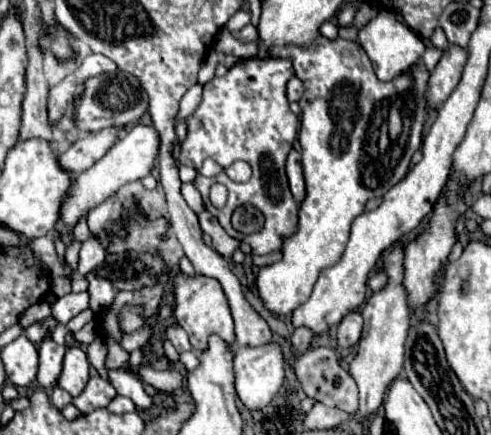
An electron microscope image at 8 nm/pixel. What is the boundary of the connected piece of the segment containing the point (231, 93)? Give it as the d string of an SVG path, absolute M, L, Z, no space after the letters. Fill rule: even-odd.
M241 59L237 61L227 75L213 77L203 87L203 99L193 115L187 119L187 135L181 143L179 163L197 169L195 187L201 191L205 207L211 215L215 215L221 227L235 239L245 241L253 247L253 253L265 255L281 249L281 237L291 235L297 227L297 211L287 175L285 175L285 159L297 137L299 119L291 113L289 101L285 97L285 85L295 75L289 59ZM205 157L215 159L221 167L229 167L237 159L243 159L251 165L253 175L247 183L233 183L223 171L211 179L199 175L201 163ZM213 183L223 183L229 189L229 197L223 209L215 209L209 201L209 187ZM251 205L259 209L265 217L261 233L239 233L231 225L231 213L237 207Z

